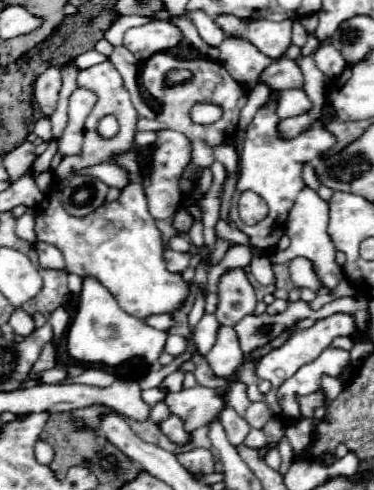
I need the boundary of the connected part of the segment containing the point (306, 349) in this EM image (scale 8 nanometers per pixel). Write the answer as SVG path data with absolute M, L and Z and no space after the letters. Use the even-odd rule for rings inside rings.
M337 313L337 315L331 315L327 319L321 319L317 321L313 327L309 329L303 329L303 331L295 331L283 347L279 349L273 349L269 355L265 355L259 363L257 363L257 377L261 379L267 379L273 383L273 389L277 389L285 379L289 379L293 373L297 373L297 369L301 365L307 365L311 363L313 359L317 359L329 345L335 337L341 337L341 335L351 335L355 331L355 321L351 315L345 315L345 313Z

